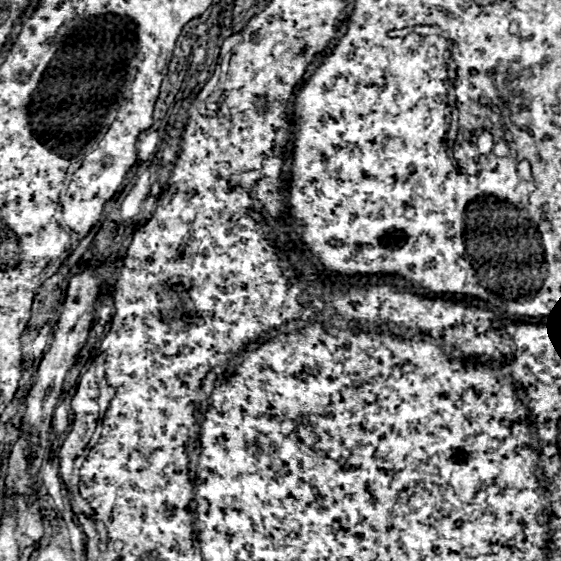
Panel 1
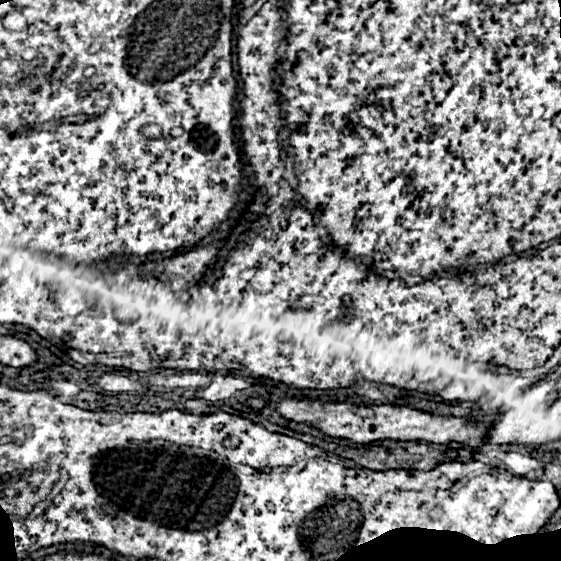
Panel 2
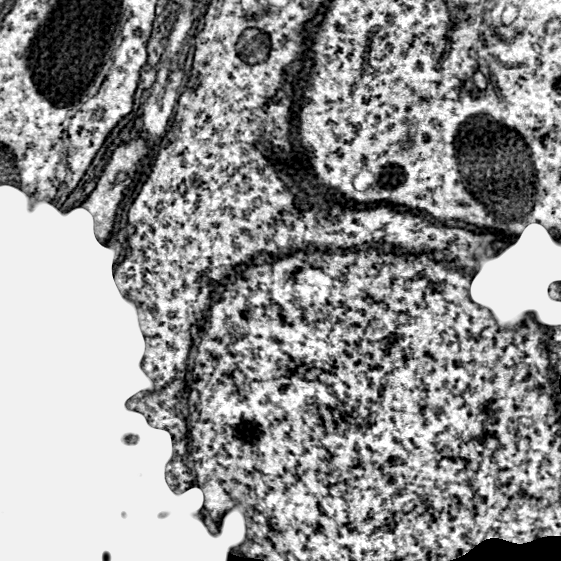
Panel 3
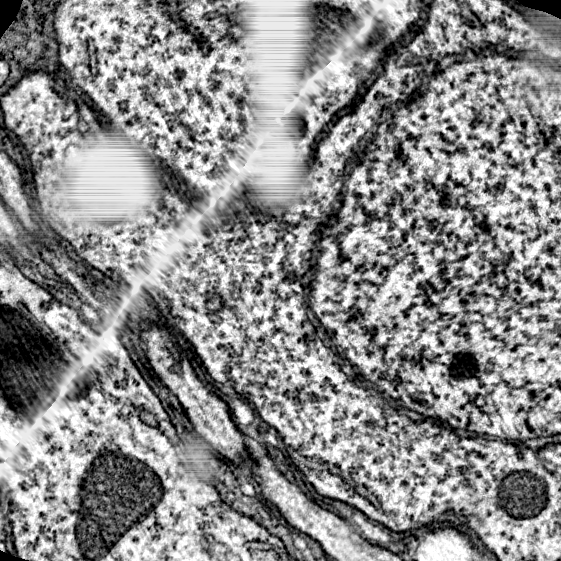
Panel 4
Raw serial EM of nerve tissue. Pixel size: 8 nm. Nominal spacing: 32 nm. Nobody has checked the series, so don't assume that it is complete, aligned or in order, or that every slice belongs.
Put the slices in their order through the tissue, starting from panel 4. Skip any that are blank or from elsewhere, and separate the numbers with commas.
4, 3, 2, 1

